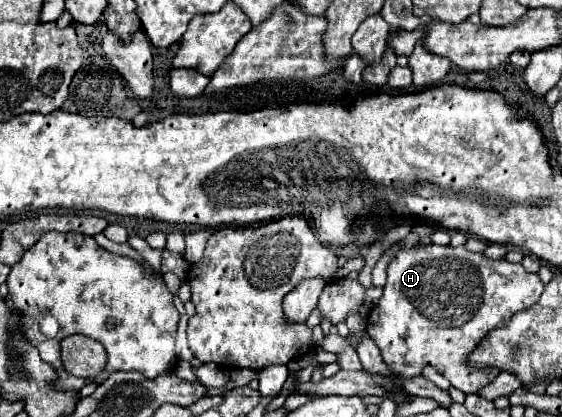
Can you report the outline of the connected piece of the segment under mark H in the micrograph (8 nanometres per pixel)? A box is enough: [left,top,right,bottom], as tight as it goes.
[366,245,544,393]

